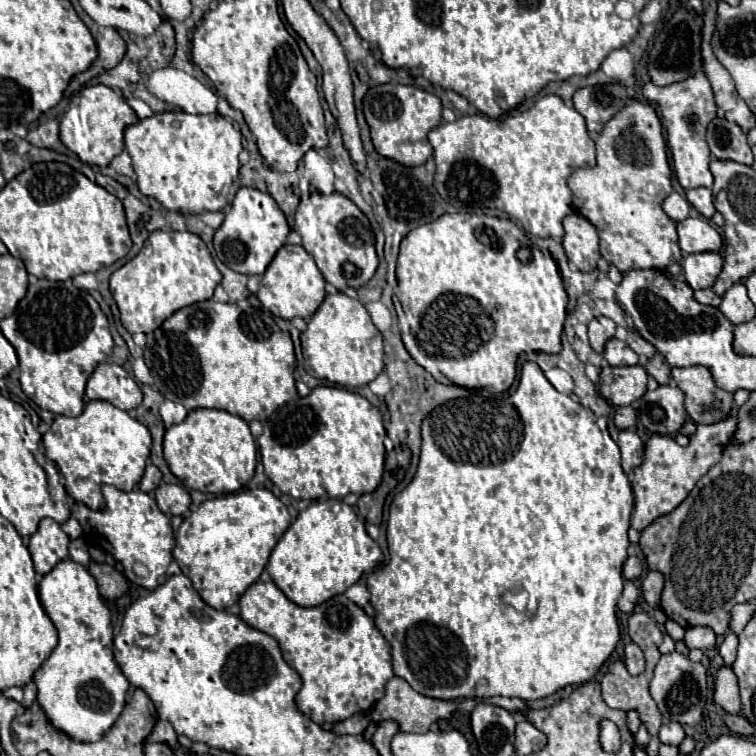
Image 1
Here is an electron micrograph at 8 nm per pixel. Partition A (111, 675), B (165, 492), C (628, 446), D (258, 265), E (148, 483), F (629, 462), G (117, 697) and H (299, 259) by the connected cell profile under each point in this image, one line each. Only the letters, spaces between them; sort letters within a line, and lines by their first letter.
A G
B
C F
D
E
H

